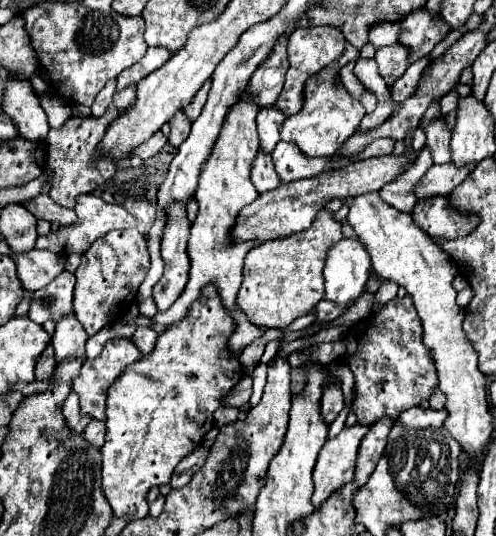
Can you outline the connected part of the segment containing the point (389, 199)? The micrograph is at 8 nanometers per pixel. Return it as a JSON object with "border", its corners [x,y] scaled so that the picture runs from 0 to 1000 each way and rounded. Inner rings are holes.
{"border":[[[855,274],[843,285],[843,297],[835,304],[835,312],[827,312],[823,319],[815,319],[798,338],[778,341],[762,364],[770,375],[778,375],[782,382],[798,386],[802,394],[819,394],[827,397],[839,382],[835,371],[835,345],[847,338],[847,330],[871,312],[871,289],[867,289],[867,274]]]}

